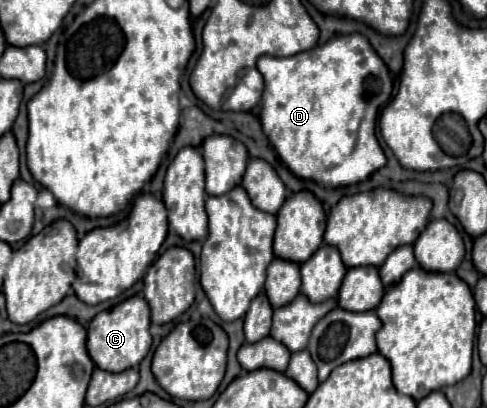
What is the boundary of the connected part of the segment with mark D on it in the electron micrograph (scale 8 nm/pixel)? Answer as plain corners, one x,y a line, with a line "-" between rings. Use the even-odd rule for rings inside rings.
338,35
292,57
264,55
258,61
256,67
266,81
260,103
262,131
296,177
346,187
386,165
376,139
380,99
364,95
364,77
380,75
384,63
364,35

